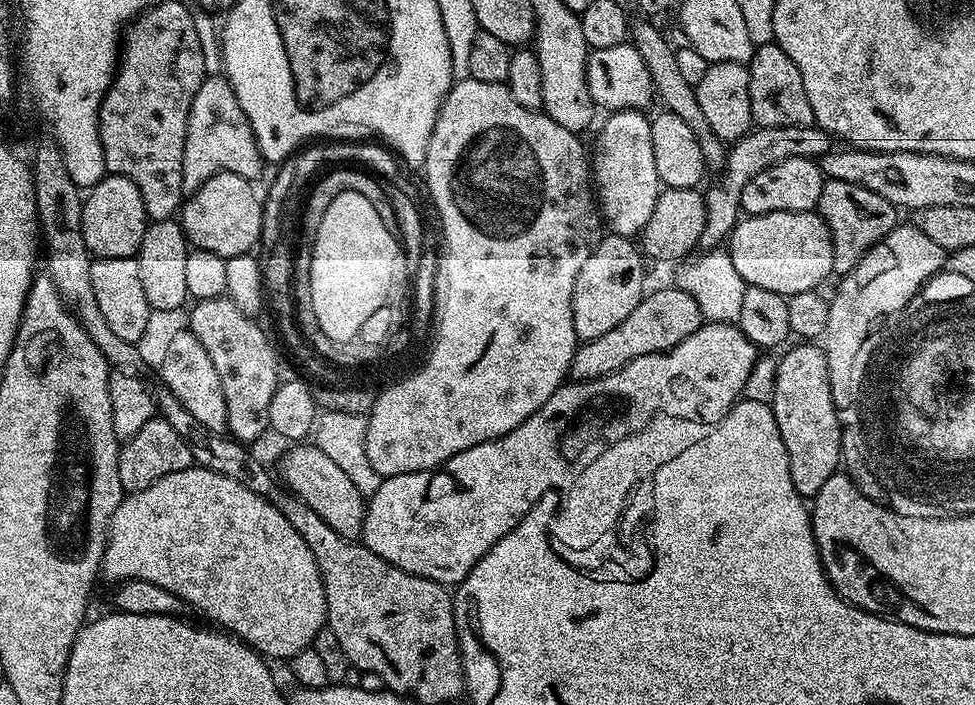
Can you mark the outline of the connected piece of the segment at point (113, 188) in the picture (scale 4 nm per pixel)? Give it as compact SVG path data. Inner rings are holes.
M105 175L83 197L83 201L82 238L93 257L105 260L136 256L139 253L140 243L150 221L142 206L142 194L138 194L138 186L134 186L130 178Z

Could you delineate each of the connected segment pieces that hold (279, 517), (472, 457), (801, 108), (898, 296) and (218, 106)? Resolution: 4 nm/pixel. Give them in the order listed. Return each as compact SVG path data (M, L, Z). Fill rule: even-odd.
M199 466L171 472L158 478L158 482L146 486L146 490L125 495L124 501L118 506L118 510L114 510L112 521L108 524L108 541L104 547L102 572L103 575L108 575L112 582L145 580L167 586L175 596L184 600L185 605L192 607L193 604L194 607L201 608L213 620L209 620L213 625L219 626L237 640L243 640L261 656L271 658L273 661L274 659L287 661L303 648L310 648L313 638L326 627L328 611L322 578L314 562L314 554L310 554L310 546L302 542L300 529L290 526L290 522L286 522L286 518L273 504L269 504L264 497L254 494L254 490L246 490L242 482L234 482L234 478L226 478L226 474L218 474L214 470L206 470Z
M705 322L700 325L698 330L694 330L694 334L690 334L690 338L686 338L682 342L678 342L678 346L674 346L665 352L658 354L646 354L642 358L634 358L634 362L630 362L626 367L612 372L609 376L600 376L597 380L578 380L575 382L565 382L554 393L544 405L538 410L534 410L534 414L530 414L530 418L526 418L526 422L522 422L514 430L510 430L506 434L502 434L502 438L491 440L490 442L482 442L478 446L470 446L466 450L462 450L458 454L454 454L448 459L446 471L448 476L456 485L448 488L448 480L436 470L427 472L411 472L410 474L398 474L381 479L378 490L374 490L372 496L367 497L366 507L364 510L364 530L362 533L362 542L374 554L378 554L378 558L382 558L386 562L390 562L394 566L398 566L402 570L406 570L415 576L422 578L430 578L434 582L445 586L455 586L461 584L466 578L466 574L470 574L470 570L474 570L476 563L488 553L494 546L494 542L498 542L506 534L510 534L510 530L514 526L518 526L518 522L527 512L533 511L534 505L547 492L554 488L563 489L572 478L577 464L584 464L592 461L593 457L600 453L600 449L608 444L608 440L616 440L616 436L620 436L620 432L624 432L624 428L634 426L636 421L636 411L638 406L655 406L656 408L669 408L668 412L679 413L686 412L686 408L690 406L726 406L726 404L735 404L741 399L747 379L750 378L750 372L754 370L754 366L758 359L758 349L755 344L750 343L746 338L746 334L742 334L739 327L735 323L709 323Z
M774 42L759 45L748 61L750 74L750 110L753 125L769 128L770 126L806 126L813 123L810 110L810 98L806 98L806 86L802 86L802 74L798 74L798 66L790 62L790 58Z
M901 223L879 244L875 244L860 259L858 266L854 266L854 270L839 277L840 285L836 293L830 296L830 322L822 340L828 373L833 380L844 386L848 384L850 370L854 370L854 358L858 350L862 350L865 338L881 321L895 316L914 297L919 296L927 285L924 283L932 275L933 279L945 264L945 250L938 246L938 242L934 242L934 238L926 238L926 234L915 223Z
M209 75L202 86L198 86L198 94L194 94L188 115L186 146L182 154L182 186L185 193L197 192L208 179L219 172L247 176L249 180L256 182L264 168L266 169L264 155L258 150L256 135L252 132L242 106L238 106L234 90L223 75Z

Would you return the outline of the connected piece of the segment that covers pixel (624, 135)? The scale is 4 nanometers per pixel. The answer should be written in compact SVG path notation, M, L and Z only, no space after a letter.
M625 110L623 112L611 113L607 118L608 121L600 128L600 133L596 136L596 153L590 156L590 180L594 185L594 196L598 201L598 212L602 217L605 225L609 224L611 231L617 236L627 236L629 238L639 237L641 230L646 226L646 222L650 222L650 214L654 214L654 202L658 202L662 191L662 185L658 178L658 166L654 166L654 146L652 145L652 122L651 119L640 110Z

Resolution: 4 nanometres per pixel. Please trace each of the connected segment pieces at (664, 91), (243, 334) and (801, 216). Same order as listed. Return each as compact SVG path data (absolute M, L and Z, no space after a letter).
M640 18L637 24L635 21L630 28L630 42L646 62L646 70L650 70L655 95L658 100L664 103L663 107L667 111L678 114L678 118L682 118L682 122L686 122L686 126L690 126L690 130L694 130L694 134L698 138L698 146L702 150L705 165L709 169L723 169L726 155L725 141L718 139L710 130L710 122L706 122L706 114L702 114L702 106L698 106L695 87L688 84L686 78L682 78L682 73L678 71L678 62L676 61L673 45L668 45L667 38L652 24L655 23L644 18Z
M219 296L213 300L198 300L191 305L187 327L206 346L214 370L222 382L222 395L226 397L228 415L227 435L249 446L263 432L269 431L270 400L281 380L278 376L278 355L268 336L233 300Z
M815 211L811 212L771 212L770 214L762 214L761 216L745 215L743 219L733 228L731 236L726 241L726 251L729 258L734 262L734 267L738 270L738 274L742 276L748 286L762 286L762 290L774 290L779 296L785 298L798 294L799 292L810 292L821 287L827 276L833 275L832 271L832 239L830 238L830 230L826 226L826 222Z

